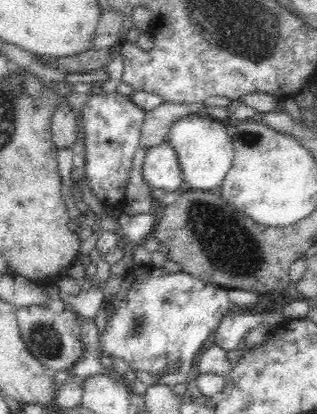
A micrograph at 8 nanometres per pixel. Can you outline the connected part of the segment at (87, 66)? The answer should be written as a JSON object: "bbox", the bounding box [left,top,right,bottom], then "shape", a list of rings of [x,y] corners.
{"bbox":[35,50,114,73],"shape":[[[86,50],[77,55],[63,57],[44,57],[35,55],[35,58],[44,66],[57,69],[64,73],[86,72],[91,69],[106,68],[114,57],[114,50]]]}

